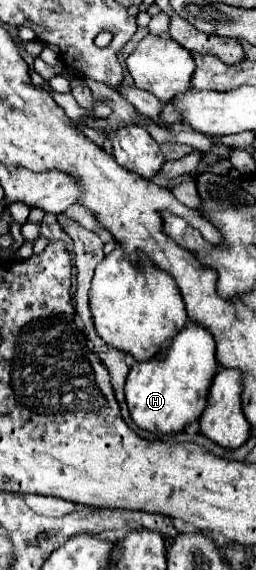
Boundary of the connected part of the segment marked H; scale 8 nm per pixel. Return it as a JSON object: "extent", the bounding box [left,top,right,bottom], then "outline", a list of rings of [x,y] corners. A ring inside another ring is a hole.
{"extent":[125,323,217,435],"outline":[[[187,323],[171,345],[151,361],[135,363],[127,375],[125,401],[133,423],[151,433],[173,435],[183,431],[187,423],[199,419],[205,409],[211,381],[217,373],[215,341],[207,329],[195,323]]]}

